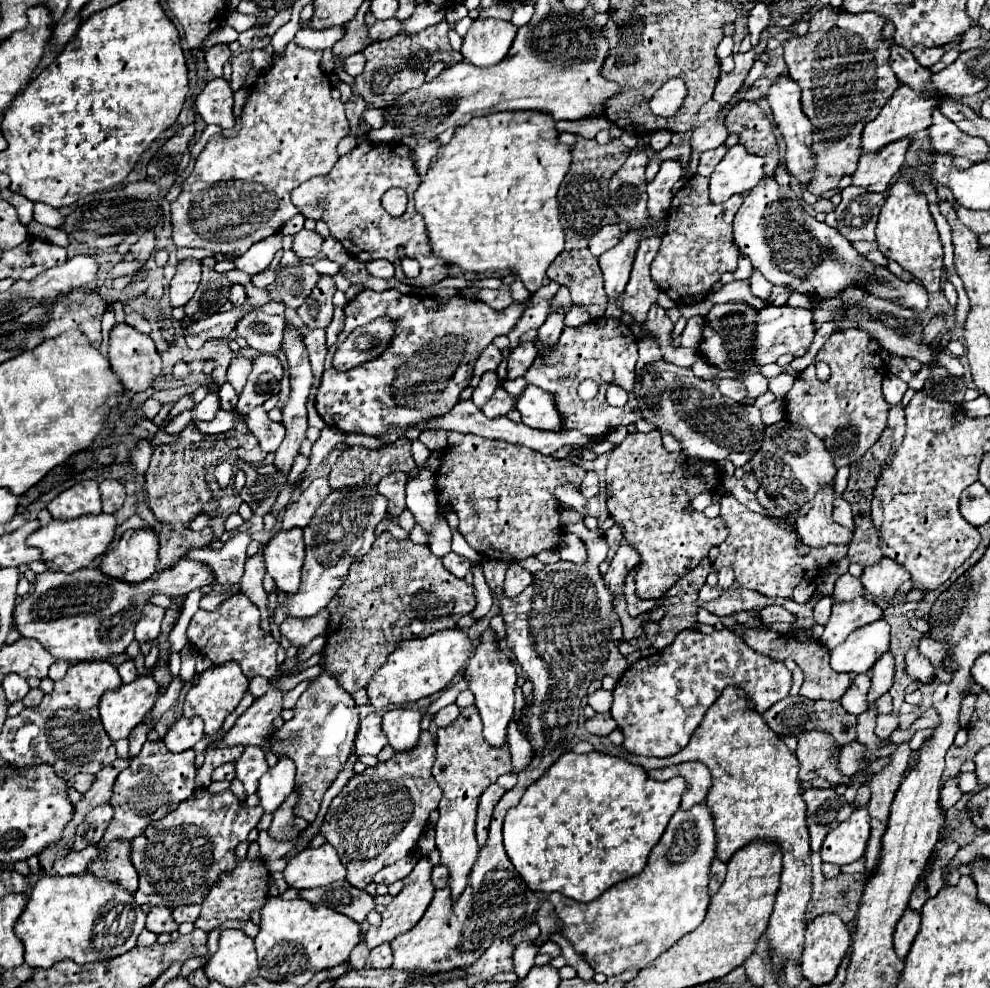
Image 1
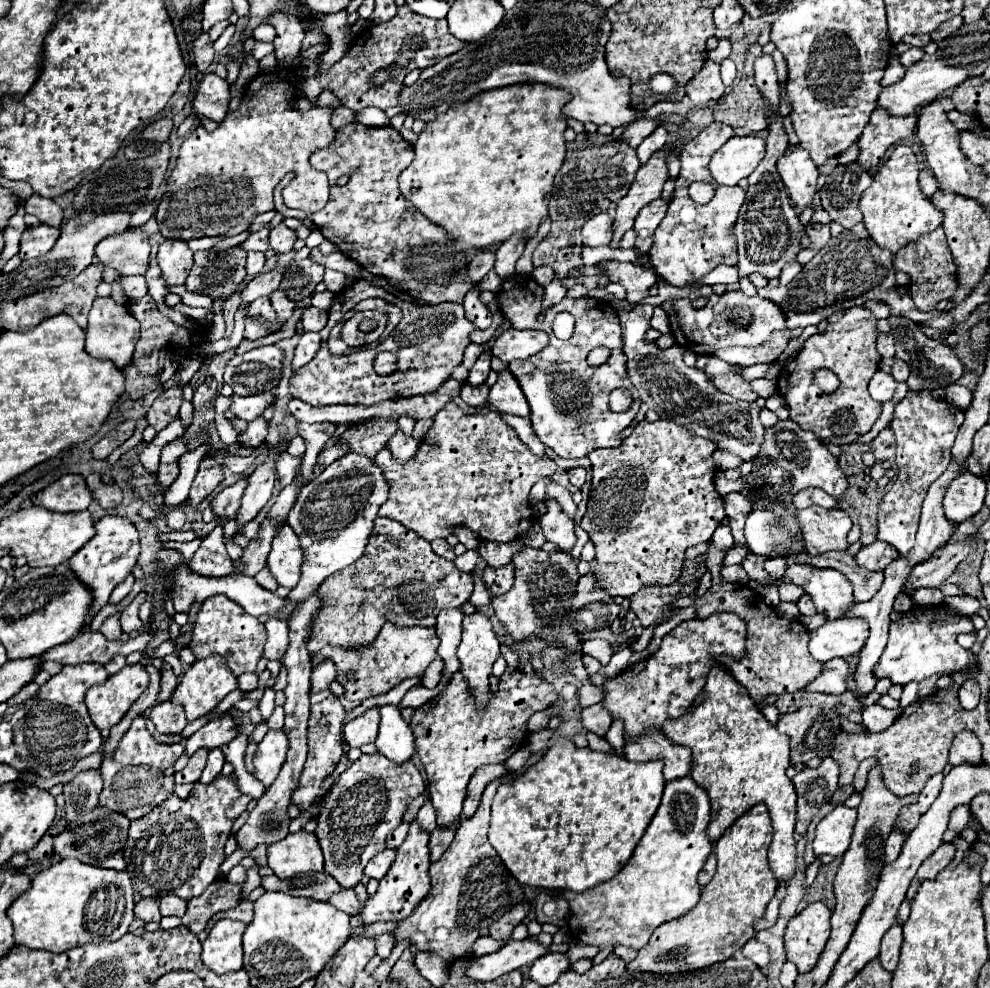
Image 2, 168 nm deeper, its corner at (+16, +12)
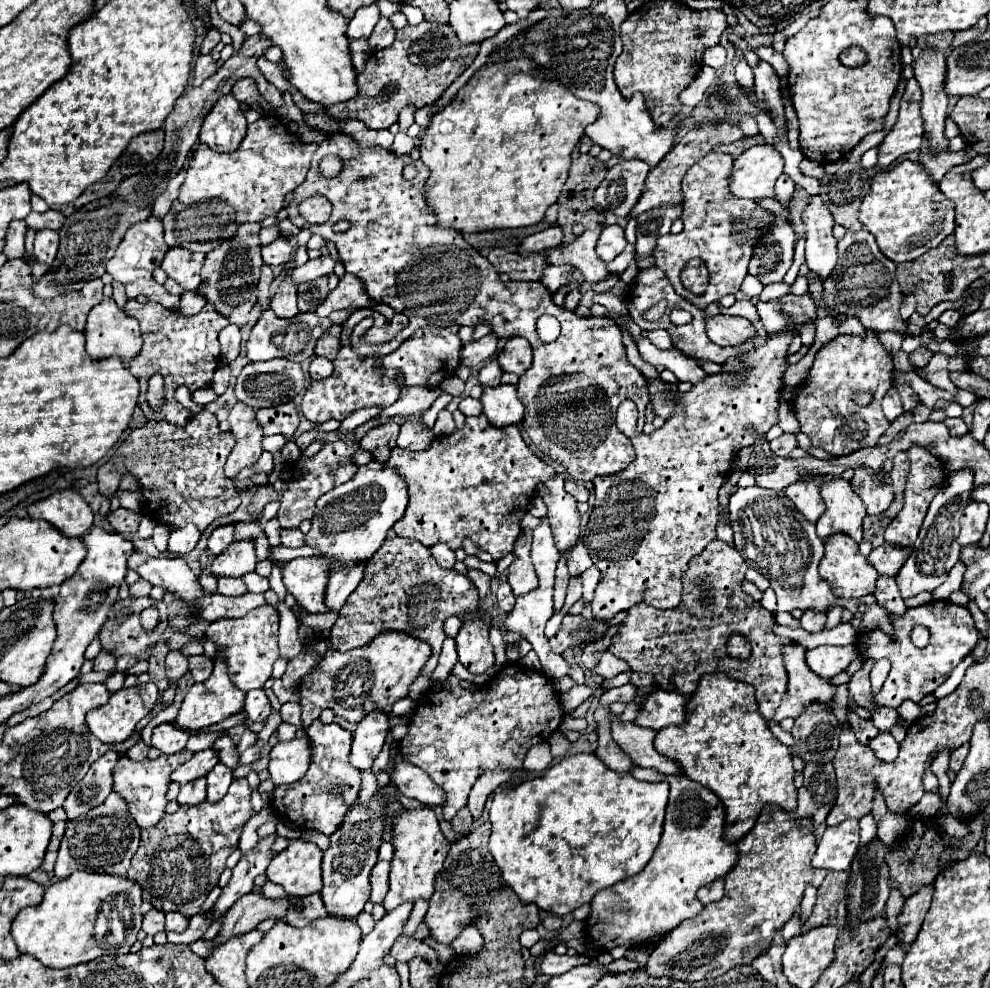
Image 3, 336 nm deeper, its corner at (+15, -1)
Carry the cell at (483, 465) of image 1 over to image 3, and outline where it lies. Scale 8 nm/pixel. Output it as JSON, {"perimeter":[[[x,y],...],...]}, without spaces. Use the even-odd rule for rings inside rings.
{"perimeter":[[[485,415],[467,417],[461,429],[455,429],[451,435],[437,437],[425,451],[413,453],[395,447],[385,465],[397,469],[397,473],[405,477],[409,489],[407,511],[401,521],[393,525],[393,531],[397,535],[415,539],[425,547],[445,543],[453,551],[459,549],[465,539],[471,539],[479,549],[491,553],[495,561],[499,561],[513,549],[513,543],[521,533],[521,517],[527,513],[537,485],[549,477],[555,477],[555,469],[547,461],[531,453],[515,425],[499,429],[493,427]]]}

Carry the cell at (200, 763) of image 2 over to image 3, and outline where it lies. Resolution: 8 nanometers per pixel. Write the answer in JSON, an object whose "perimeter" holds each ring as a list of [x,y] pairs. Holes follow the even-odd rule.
{"perimeter":[[[205,777],[191,781],[189,785],[181,785],[177,803],[179,805],[199,805],[205,801]]]}

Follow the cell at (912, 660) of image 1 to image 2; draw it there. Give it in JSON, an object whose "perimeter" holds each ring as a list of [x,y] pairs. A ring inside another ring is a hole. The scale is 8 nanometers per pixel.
{"perimeter":[[[916,604],[898,620],[894,620],[890,624],[890,638],[888,638],[888,646],[882,654],[882,658],[878,660],[878,664],[874,666],[874,676],[880,678],[888,678],[892,684],[908,684],[912,680],[920,682],[924,678],[930,678],[932,674],[952,674],[952,672],[962,672],[968,670],[968,666],[974,662],[974,654],[970,650],[964,650],[958,642],[956,636],[960,632],[974,632],[972,620],[970,616],[962,616],[952,612],[946,604],[934,606],[934,608],[918,608]]]}

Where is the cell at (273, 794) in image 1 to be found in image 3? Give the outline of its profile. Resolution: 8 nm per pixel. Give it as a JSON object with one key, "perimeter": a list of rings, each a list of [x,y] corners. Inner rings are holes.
{"perimeter":[[[293,739],[287,743],[277,743],[269,753],[267,771],[271,775],[273,785],[295,783],[309,769],[309,739]]]}

